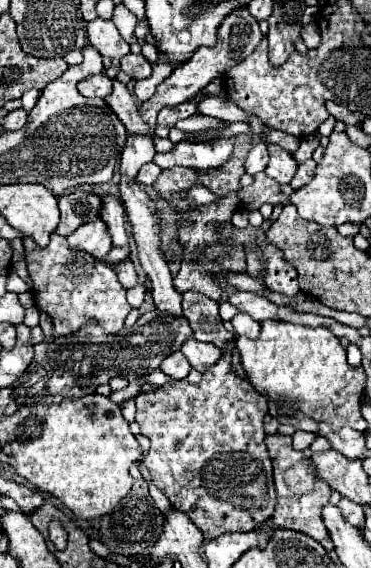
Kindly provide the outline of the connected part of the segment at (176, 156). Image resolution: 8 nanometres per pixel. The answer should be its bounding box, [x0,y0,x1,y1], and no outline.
[155,139,233,169]

